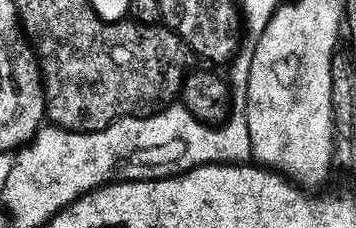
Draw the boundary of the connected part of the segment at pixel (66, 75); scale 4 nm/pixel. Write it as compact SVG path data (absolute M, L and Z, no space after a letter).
M100 17L90 21L86 19L86 35L82 35L82 43L72 43L72 51L66 51L66 57L38 62L43 77L47 120L55 128L64 129L68 133L97 133L113 121L120 121L124 117L150 117L175 102L184 89L186 46L171 28L159 28L135 25L132 19L115 23L103 21Z

